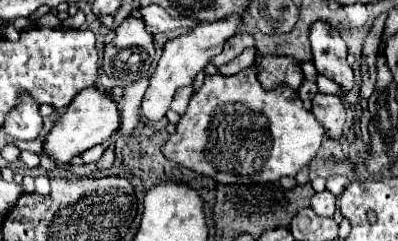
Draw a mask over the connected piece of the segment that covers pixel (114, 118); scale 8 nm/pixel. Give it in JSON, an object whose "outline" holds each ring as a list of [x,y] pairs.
{"outline":[[[89,87],[71,101],[67,111],[59,117],[59,121],[51,129],[51,133],[45,139],[45,153],[49,153],[59,163],[71,163],[83,151],[107,141],[119,127],[121,113],[115,99],[99,87]]]}

